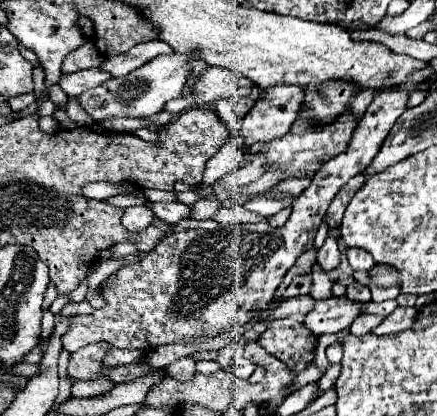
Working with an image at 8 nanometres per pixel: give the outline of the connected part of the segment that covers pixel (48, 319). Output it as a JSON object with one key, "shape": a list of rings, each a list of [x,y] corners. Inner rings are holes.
{"shape":[[[46,309],[43,311],[43,319],[42,319],[42,332],[41,332],[41,337],[39,340],[39,343],[43,341],[43,339],[47,339],[49,335],[51,334],[51,329],[53,329],[54,325],[54,315],[51,313],[49,309]]]}

